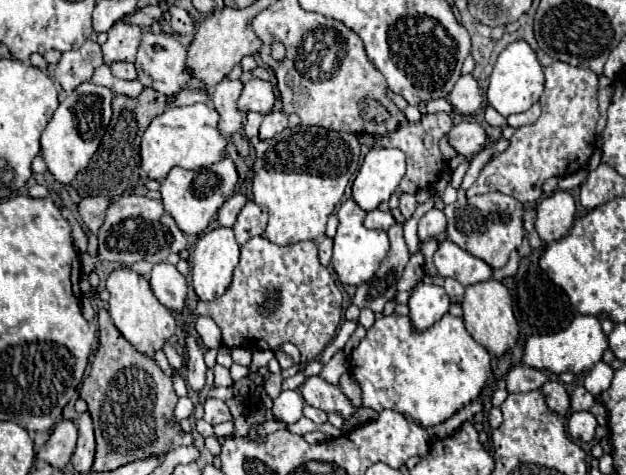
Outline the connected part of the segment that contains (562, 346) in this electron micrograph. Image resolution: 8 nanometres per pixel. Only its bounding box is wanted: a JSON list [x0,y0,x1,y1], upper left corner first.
[522,314,608,374]

